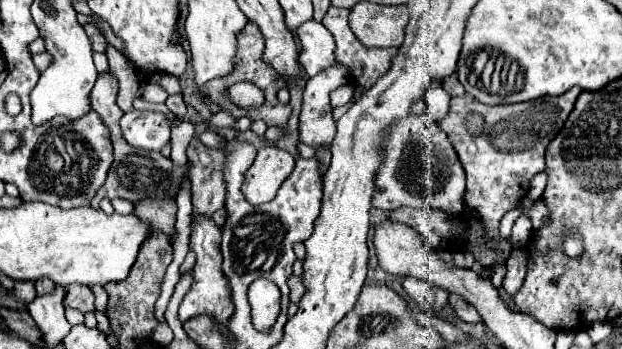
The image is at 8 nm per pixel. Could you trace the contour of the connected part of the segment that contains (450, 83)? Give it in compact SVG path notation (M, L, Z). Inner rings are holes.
M457 72L445 76L443 80L445 80L445 82L443 82L443 90L445 90L449 96L463 96L463 94L465 94L465 88L463 88L461 82L457 80Z

